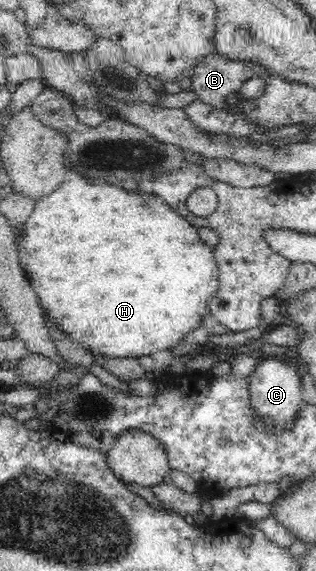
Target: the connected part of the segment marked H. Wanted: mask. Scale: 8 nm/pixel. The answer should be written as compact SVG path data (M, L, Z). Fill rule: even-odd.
M71 169L71 170L66 170L66 172L65 172L65 180L63 180L63 182L61 182L61 184L59 184L59 186L57 186L57 190L53 190L53 192L52 192L52 193L51 193L51 194L45 194L45 196L43 196L43 198L39 198L39 200L37 200L37 201L35 201L35 206L34 206L34 208L33 208L33 212L31 212L31 214L29 214L29 218L27 218L27 222L25 222L25 228L23 228L23 230L21 230L21 236L22 236L22 238L21 238L21 239L20 239L20 242L19 242L19 243L17 243L17 252L19 252L19 254L18 254L18 257L19 257L19 262L21 262L21 264L23 264L23 268L25 268L25 270L23 270L23 271L25 271L25 274L27 274L27 279L29 279L29 280L31 280L31 286L33 286L33 290L35 290L35 295L37 295L37 296L39 296L39 298L37 298L37 300L38 300L38 301L39 301L39 304L41 304L41 306L42 306L42 307L43 307L43 308L44 308L44 310L45 310L45 312L46 312L46 313L47 313L47 315L49 315L49 317L51 317L51 319L53 319L53 321L55 321L55 323L57 323L57 325L59 325L59 327L61 327L61 329L63 329L63 331L65 331L65 333L69 333L69 335L71 335L71 339L73 339L73 340L75 340L75 341L77 341L77 342L79 342L79 343L81 343L81 345L83 345L83 347L85 347L85 349L87 349L87 351L89 351L89 353L91 353L91 354L93 354L93 356L94 356L94 354L103 354L103 355L107 355L107 356L109 356L109 357L117 357L117 358L119 358L119 357L123 357L123 358L134 358L134 359L138 359L138 358L139 358L139 357L140 357L140 356L145 356L145 355L150 355L150 354L155 354L155 352L159 352L159 350L166 350L166 349L167 349L167 348L171 348L171 346L174 346L174 347L176 347L176 348L178 348L178 346L181 346L181 345L179 345L179 342L181 342L181 340L183 340L183 338L185 338L185 336L189 336L189 334L191 334L191 332L193 332L193 331L194 331L194 330L197 330L197 328L199 328L199 326L201 326L201 325L202 325L202 324L201 324L201 320L203 320L203 316L205 316L205 312L207 312L207 308L208 308L208 304L209 304L209 302L211 302L211 298L213 298L213 294L215 294L215 292L217 292L217 290L218 290L218 287L219 287L219 267L217 267L217 261L215 261L215 257L213 257L213 247L209 247L209 246L208 246L208 245L207 245L207 244L205 244L205 242L204 242L204 241L203 241L203 240L202 240L202 239L201 239L201 236L199 236L199 235L198 235L198 234L199 234L199 231L197 231L197 227L196 227L196 226L193 226L193 224L191 224L191 223L190 223L190 222L189 222L189 221L188 221L188 220L187 220L187 219L185 219L185 217L183 217L183 216L181 216L181 215L180 215L180 214L179 214L179 213L177 213L177 211L176 211L176 210L173 210L173 208L171 208L171 207L170 207L170 206L169 206L169 205L167 205L167 203L165 203L165 200L163 200L163 199L161 199L161 197L158 197L158 196L157 196L157 195L156 195L156 194L155 194L155 193L153 193L153 192L152 192L152 193L143 193L143 191L129 191L129 189L127 189L127 188L126 188L126 187L121 187L121 186L111 186L111 184L114 184L114 183L109 183L109 184L107 184L107 183L104 183L104 184L105 184L105 186L97 186L97 184L103 184L103 183L99 183L99 182L98 182L98 181L91 181L91 180L90 180L90 179L86 179L86 178L84 178L84 177L83 177L83 176L82 176L82 175L81 175L81 174L80 174L80 173L79 173L79 172L77 172L77 171L75 171L75 170L74 170L74 169Z

